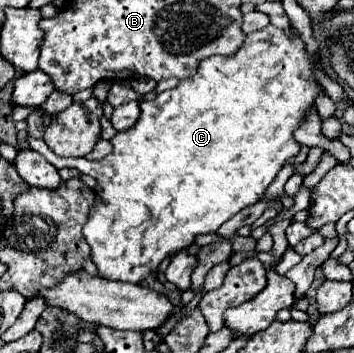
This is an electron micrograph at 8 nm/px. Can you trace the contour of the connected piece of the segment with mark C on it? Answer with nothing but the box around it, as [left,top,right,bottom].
[27,24,323,284]

